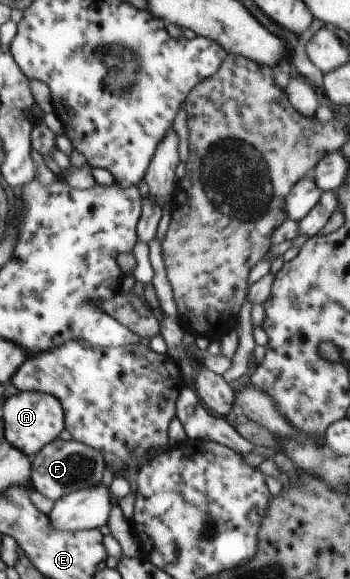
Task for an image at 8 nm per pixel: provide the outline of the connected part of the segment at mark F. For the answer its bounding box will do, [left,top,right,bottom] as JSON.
[32,439,106,503]

